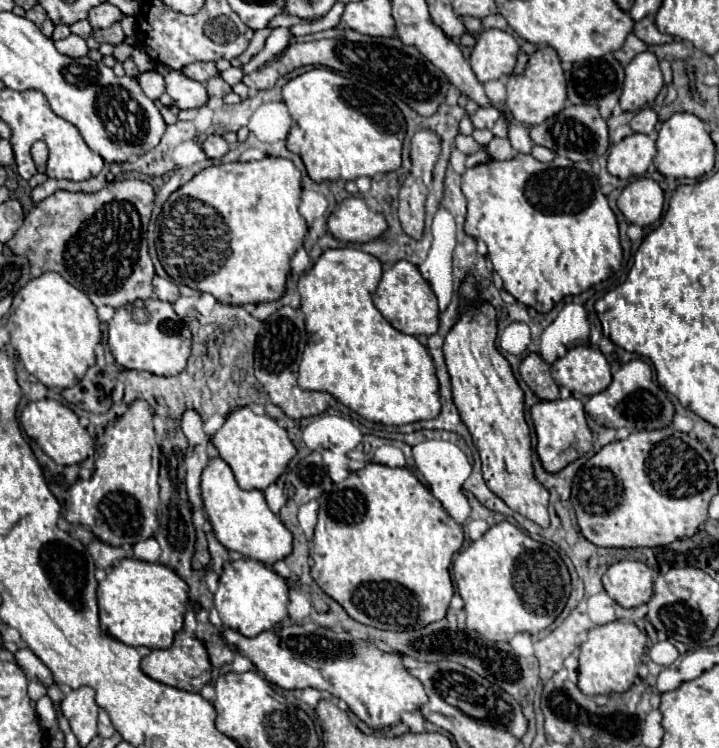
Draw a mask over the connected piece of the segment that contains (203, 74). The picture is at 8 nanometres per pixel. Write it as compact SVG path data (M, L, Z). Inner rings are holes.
M196 62L196 64L188 64L188 68L180 68L180 72L184 72L184 76L196 80L196 82L206 82L212 76L218 76L218 70L214 66L214 62Z

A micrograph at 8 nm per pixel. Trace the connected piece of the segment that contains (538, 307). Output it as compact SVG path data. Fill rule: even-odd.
M518 154L512 160L506 162L498 162L498 160L488 160L484 164L476 164L472 168L468 168L462 174L462 192L468 200L468 216L466 216L466 224L464 224L464 232L474 236L476 240L484 240L488 246L488 258L494 264L494 270L500 274L500 278L504 280L504 290L510 292L518 302L534 308L536 312L550 312L562 298L566 296L576 296L588 288L592 288L594 284L608 280L614 272L620 270L622 264L622 246L620 246L620 234L618 234L618 222L616 222L616 214L612 212L612 208L608 206L606 196L600 190L600 182L596 178L596 174L592 172L590 162L572 162L568 158L556 156L552 162L540 162L530 154Z

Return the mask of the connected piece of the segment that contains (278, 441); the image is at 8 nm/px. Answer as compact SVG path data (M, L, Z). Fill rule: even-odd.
M248 406L228 414L224 426L214 434L214 446L218 448L220 458L232 468L238 486L244 490L266 490L296 456L296 448L286 430L268 414L254 414Z

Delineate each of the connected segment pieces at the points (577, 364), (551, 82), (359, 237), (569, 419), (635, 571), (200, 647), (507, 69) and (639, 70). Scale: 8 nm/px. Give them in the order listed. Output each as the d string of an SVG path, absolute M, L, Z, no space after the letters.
M574 346L564 358L552 364L552 378L558 386L576 394L598 394L612 382L608 360L600 350Z
M550 46L538 48L530 56L526 70L518 76L508 78L506 90L508 90L506 108L518 122L534 126L534 124L542 124L546 118L558 114L566 106L566 78L564 78L564 70L560 66L558 52Z
M348 196L328 218L328 230L340 242L364 244L376 240L384 228L388 228L384 214L370 210L360 196Z
M570 396L568 400L554 400L554 402L542 400L530 408L530 414L532 414L534 430L538 436L536 452L540 456L542 466L548 472L558 472L560 468L564 468L566 464L584 456L592 448L592 432L586 422L584 404L578 398Z
M624 560L614 564L604 574L602 584L622 608L636 608L652 596L652 574L644 562Z
M180 630L174 638L174 644L166 650L152 650L146 658L142 658L142 666L144 674L148 674L150 678L186 690L186 692L200 692L200 688L210 682L210 674L212 674L212 664L206 652L206 646L202 640L198 640L194 634L188 634L186 630Z
M484 30L480 32L476 46L470 56L470 66L480 82L496 80L500 76L510 76L516 66L518 42L510 32L504 30Z
M652 52L638 54L626 66L626 80L622 86L620 108L626 112L636 112L642 106L654 102L656 94L662 90L662 72L658 68L658 58Z

